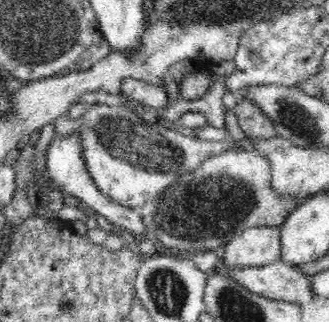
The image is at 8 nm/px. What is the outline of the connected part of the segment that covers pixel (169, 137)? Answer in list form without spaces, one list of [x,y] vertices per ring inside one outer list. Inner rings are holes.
[[[93,104],[76,121],[82,156],[101,194],[117,204],[139,209],[171,185],[181,174],[197,169],[209,157],[233,150],[232,139],[201,141],[173,131],[173,126],[151,125],[126,106]]]

